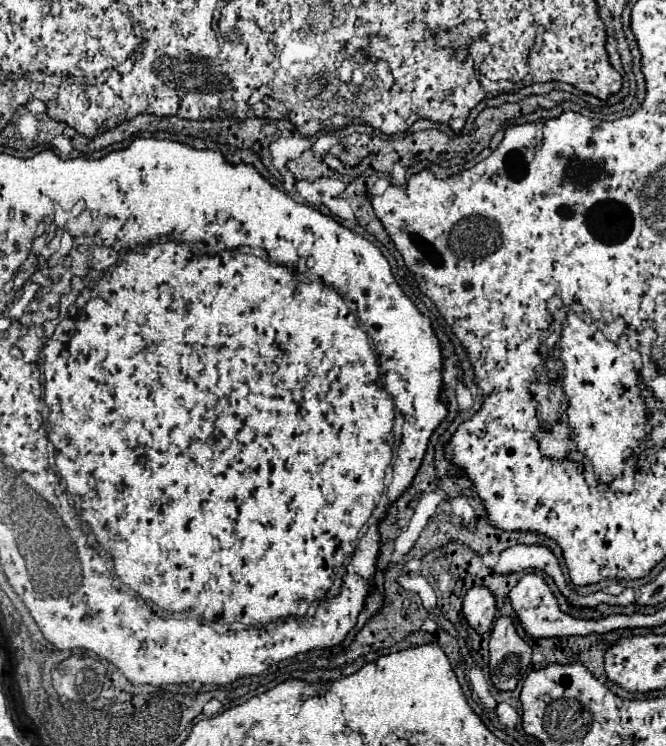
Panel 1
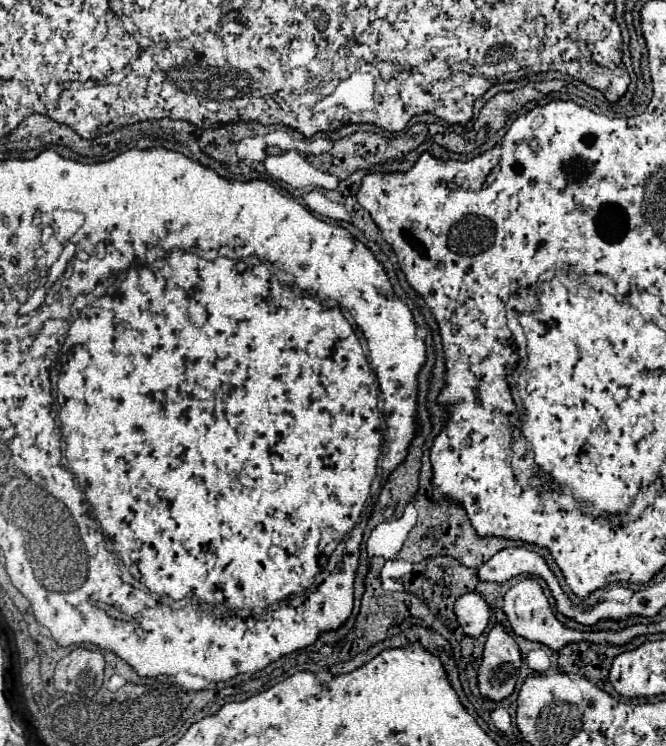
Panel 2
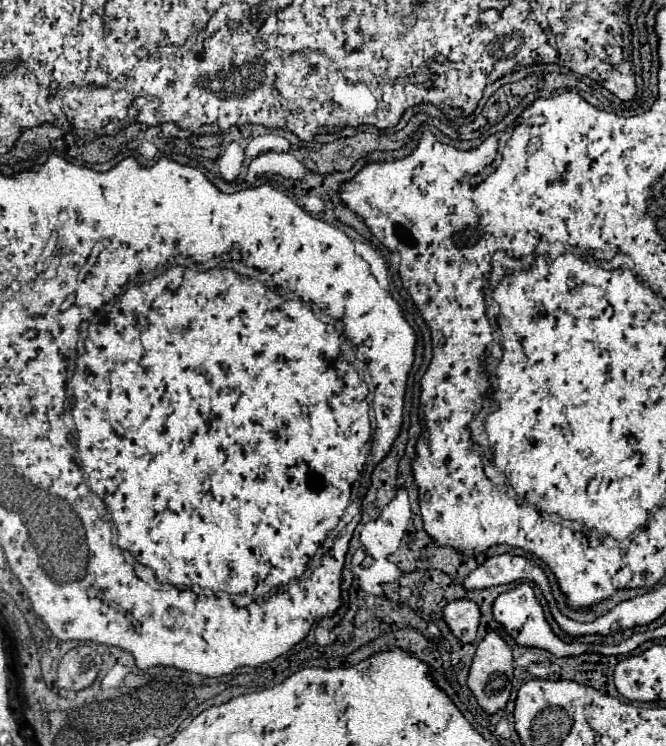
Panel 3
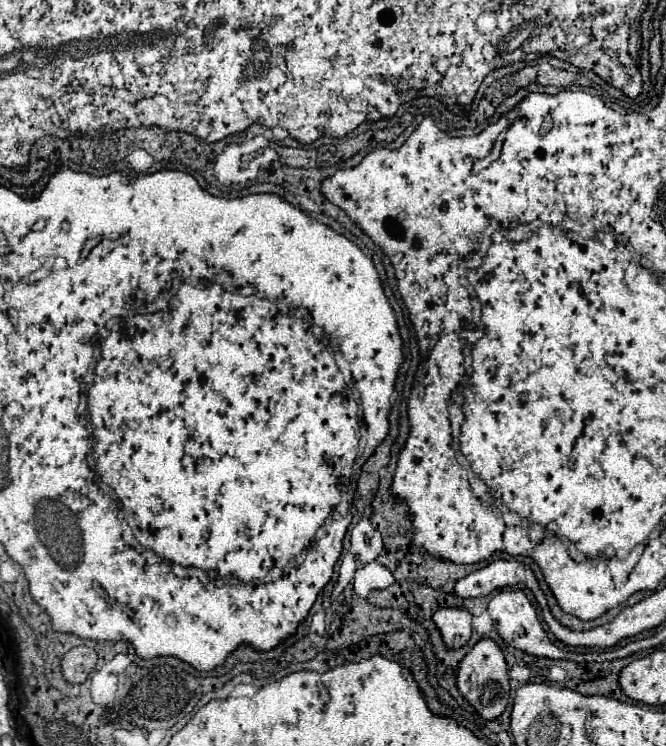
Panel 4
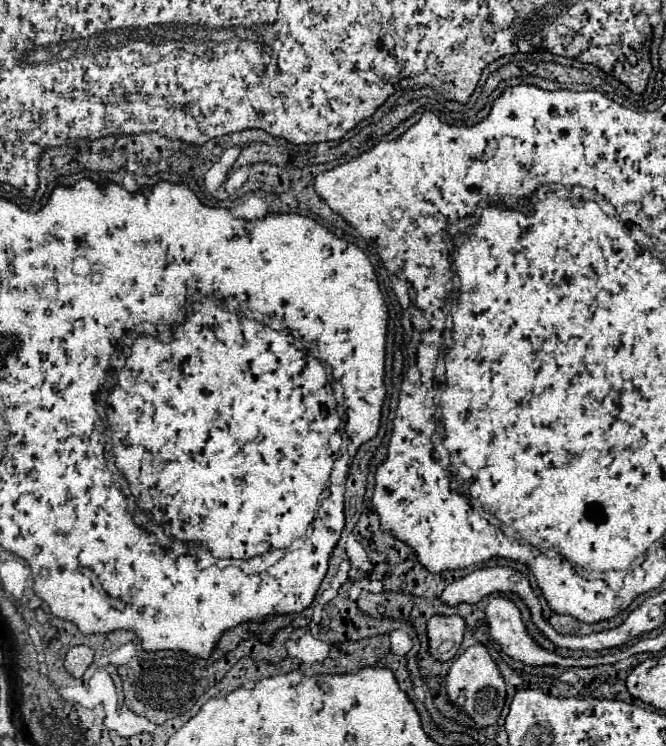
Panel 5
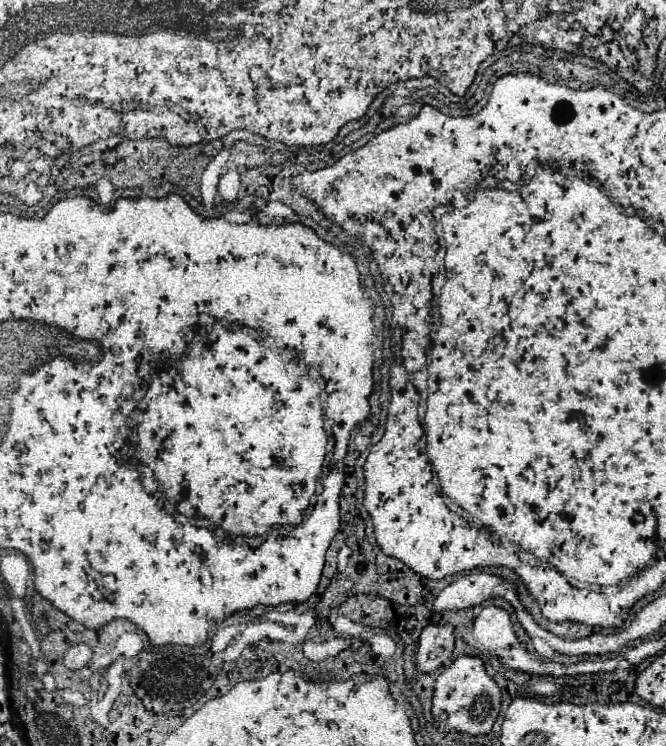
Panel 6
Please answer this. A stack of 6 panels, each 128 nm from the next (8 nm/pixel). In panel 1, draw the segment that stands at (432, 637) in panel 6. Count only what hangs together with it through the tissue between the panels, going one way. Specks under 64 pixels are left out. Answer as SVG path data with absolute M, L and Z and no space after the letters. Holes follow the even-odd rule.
M484 586L472 588L464 596L462 614L464 614L466 622L478 634L484 634L486 630L490 630L490 626L494 622L494 616L496 616L496 598L494 598L494 594Z

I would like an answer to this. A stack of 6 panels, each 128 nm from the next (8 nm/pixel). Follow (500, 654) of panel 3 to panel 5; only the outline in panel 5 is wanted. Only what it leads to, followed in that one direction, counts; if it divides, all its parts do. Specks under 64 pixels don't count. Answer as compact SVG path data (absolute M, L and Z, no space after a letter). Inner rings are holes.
M476 644L454 660L454 664L450 666L448 676L446 676L446 696L454 706L462 708L462 712L468 714L478 728L488 728L488 726L496 724L496 720L500 718L500 712L504 708L506 684L504 684L504 678L498 670L496 662L490 658L490 654L484 646Z

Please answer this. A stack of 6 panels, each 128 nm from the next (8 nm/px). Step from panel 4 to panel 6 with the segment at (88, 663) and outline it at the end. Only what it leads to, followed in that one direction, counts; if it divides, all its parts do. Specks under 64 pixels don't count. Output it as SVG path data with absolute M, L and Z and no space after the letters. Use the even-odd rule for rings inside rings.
M74 644L68 648L66 656L64 656L64 664L70 668L70 670L80 670L84 668L92 658L92 650L90 646L86 644Z

